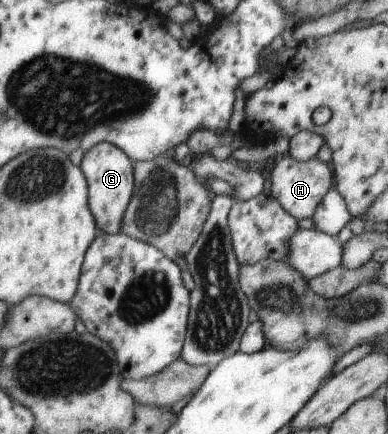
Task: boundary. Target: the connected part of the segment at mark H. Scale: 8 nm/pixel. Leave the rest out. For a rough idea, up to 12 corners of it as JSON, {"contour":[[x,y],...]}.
{"contour":[[318,157],[277,160],[271,195],[295,220],[312,218],[334,186]]}

